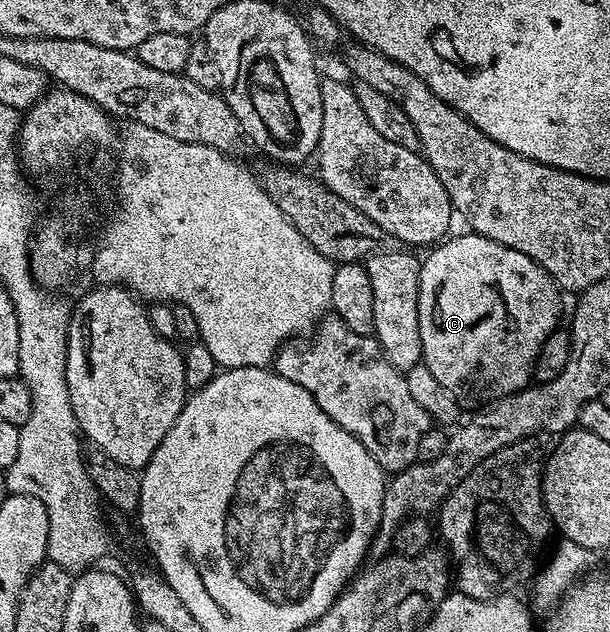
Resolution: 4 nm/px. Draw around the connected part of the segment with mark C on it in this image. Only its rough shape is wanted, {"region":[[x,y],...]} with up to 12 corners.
{"region":[[479,233],[418,266],[422,361],[459,398],[531,384],[560,290]]}

